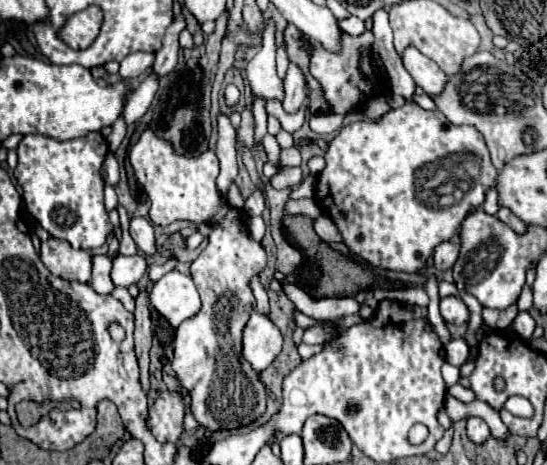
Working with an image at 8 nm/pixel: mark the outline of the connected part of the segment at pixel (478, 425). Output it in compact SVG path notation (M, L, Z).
M470 418L466 422L466 428L468 428L468 438L476 446L482 446L488 440L488 436L490 436L490 428L488 428L488 424L482 418Z

